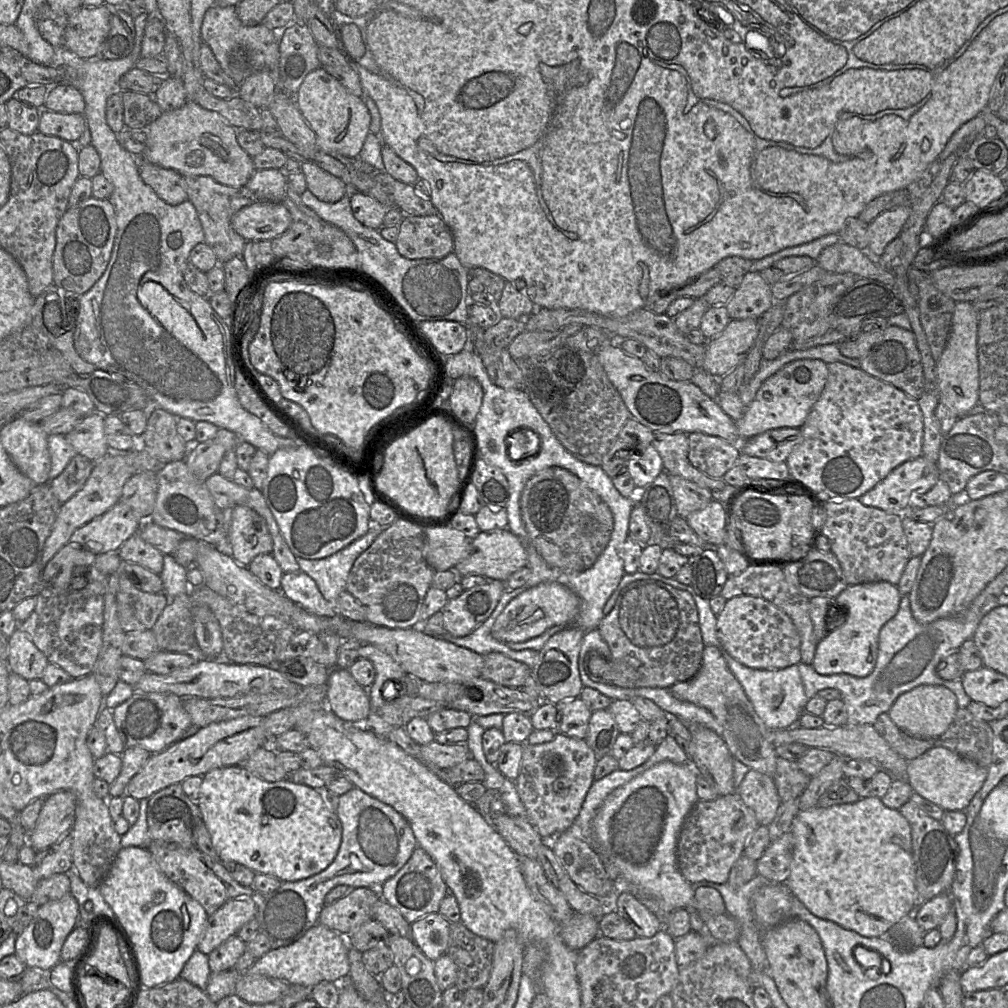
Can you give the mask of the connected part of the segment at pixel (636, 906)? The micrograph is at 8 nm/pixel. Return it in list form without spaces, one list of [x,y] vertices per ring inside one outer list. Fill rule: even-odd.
[[[629,891],[618,893],[614,911],[631,925],[637,937],[650,938],[663,928],[659,919]]]

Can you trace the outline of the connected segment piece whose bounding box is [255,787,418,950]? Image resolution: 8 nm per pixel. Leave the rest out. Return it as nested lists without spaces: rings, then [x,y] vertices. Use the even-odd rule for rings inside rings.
[[[353,787],[347,793],[339,796],[337,816],[342,825],[342,839],[334,861],[316,875],[299,881],[282,882],[277,890],[257,896],[255,919],[259,924],[259,932],[269,939],[272,950],[294,943],[319,922],[320,913],[326,905],[325,897],[333,888],[340,885],[353,888],[379,888],[407,863],[418,846],[412,828],[403,816],[391,806],[358,788]]]

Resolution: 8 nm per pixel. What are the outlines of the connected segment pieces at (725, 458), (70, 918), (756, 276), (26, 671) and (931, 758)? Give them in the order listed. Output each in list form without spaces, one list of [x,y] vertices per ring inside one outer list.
[[[701,432],[689,433],[688,444],[690,463],[707,476],[716,479],[723,479],[741,454],[739,445]]]
[[[70,893],[61,899],[40,905],[36,916],[16,939],[15,955],[31,968],[51,970],[60,961],[61,950],[68,935],[78,925],[79,904]]]
[[[751,270],[744,274],[742,282],[725,305],[730,320],[761,316],[775,302],[771,286],[760,271]]]
[[[18,629],[9,638],[9,656],[7,666],[27,681],[42,679],[43,672],[49,661],[32,642],[30,637]]]
[[[938,746],[908,761],[906,769],[906,780],[913,792],[939,805],[944,811],[965,811],[972,798],[981,789],[987,775],[987,767]]]

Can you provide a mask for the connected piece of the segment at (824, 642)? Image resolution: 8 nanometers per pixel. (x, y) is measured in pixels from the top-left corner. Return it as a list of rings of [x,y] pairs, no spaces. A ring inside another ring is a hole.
[[[886,581],[860,583],[844,589],[835,598],[833,629],[818,642],[813,669],[821,675],[868,676],[877,661],[880,630],[896,615],[901,596],[897,586]]]

